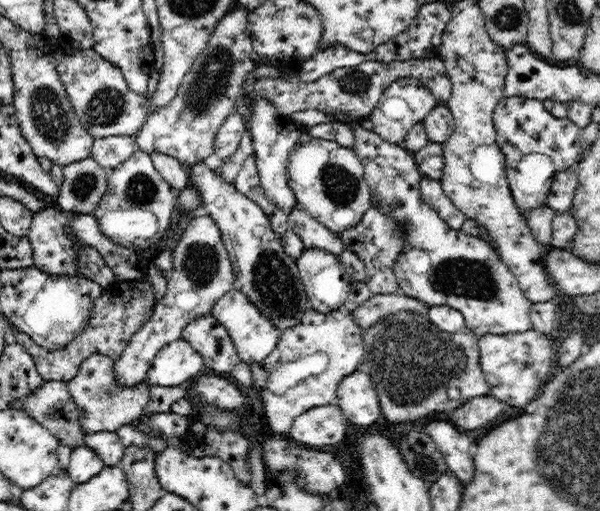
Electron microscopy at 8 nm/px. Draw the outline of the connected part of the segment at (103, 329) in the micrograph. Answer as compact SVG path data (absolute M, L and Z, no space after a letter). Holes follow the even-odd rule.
M138 278L131 282L119 283L104 289L103 294L95 299L92 312L90 313L90 321L84 327L84 331L72 339L66 347L56 349L56 351L48 351L45 347L40 347L29 335L16 331L16 341L24 347L24 349L33 357L37 372L42 376L44 382L68 382L78 373L80 364L84 359L101 353L111 357L113 361L118 361L122 352L126 349L130 338L140 331L140 327L150 319L155 304L154 288L146 278ZM128 286L130 288L130 296L127 299L121 291L121 287Z

